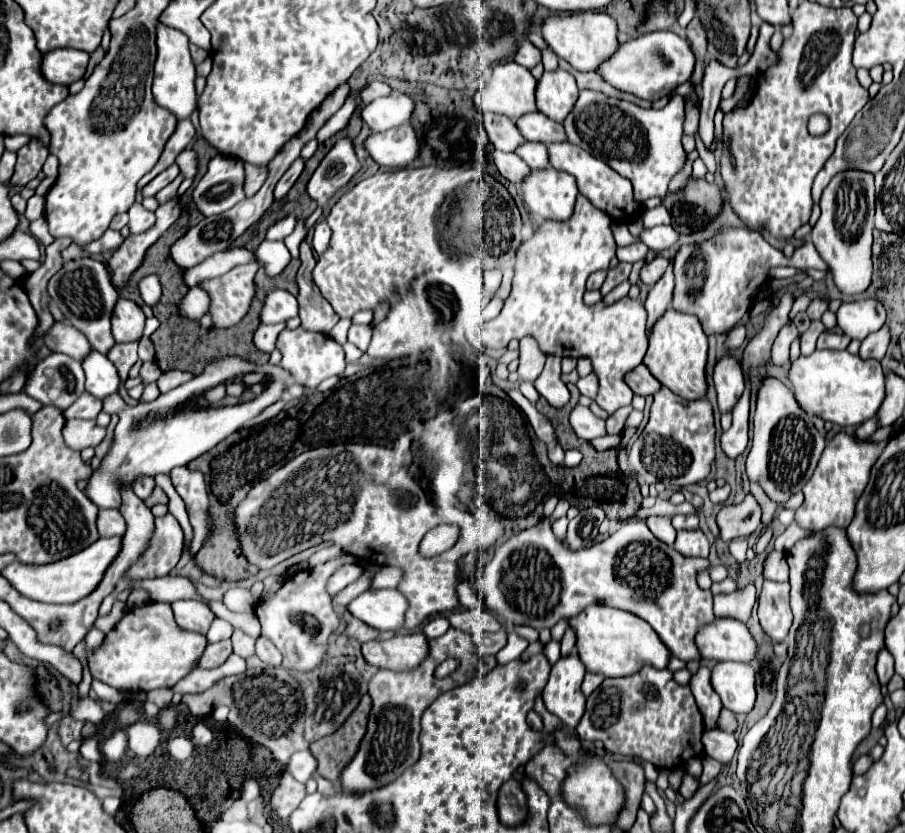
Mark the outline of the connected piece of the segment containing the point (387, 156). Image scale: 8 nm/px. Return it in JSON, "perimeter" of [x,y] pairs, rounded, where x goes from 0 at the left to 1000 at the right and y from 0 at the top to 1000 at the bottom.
{"perimeter":[[[442,150],[404,167],[407,186],[424,203],[451,200],[464,186],[464,174],[455,150]]]}

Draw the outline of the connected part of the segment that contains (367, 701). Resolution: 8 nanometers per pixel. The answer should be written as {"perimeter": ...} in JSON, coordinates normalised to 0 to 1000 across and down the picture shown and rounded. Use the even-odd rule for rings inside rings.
{"perimeter":[[[402,834],[393,854],[385,861],[385,866],[371,880],[358,887],[351,887],[343,894],[345,906],[351,911],[351,928],[358,935],[367,940],[376,938],[376,928],[380,918],[389,914],[389,906],[393,906],[393,899],[402,887],[409,851],[411,851],[411,839]]]}

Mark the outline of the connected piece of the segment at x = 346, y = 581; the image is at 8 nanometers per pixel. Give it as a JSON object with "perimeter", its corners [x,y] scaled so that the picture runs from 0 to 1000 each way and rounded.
{"perimeter":[[[389,676],[389,678],[380,678],[376,681],[362,697],[362,712],[365,714],[371,714],[376,707],[380,707],[382,702],[387,702],[389,697],[393,697],[398,690],[400,690],[400,681],[396,676]]]}

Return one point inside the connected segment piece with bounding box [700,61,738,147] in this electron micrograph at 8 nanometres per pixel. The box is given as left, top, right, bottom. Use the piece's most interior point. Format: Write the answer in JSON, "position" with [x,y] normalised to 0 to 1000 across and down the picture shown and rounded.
{"position":[790,90]}

